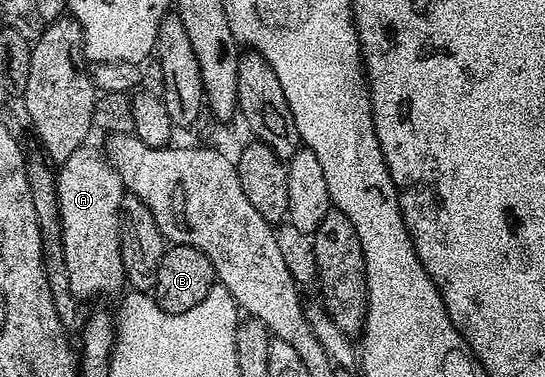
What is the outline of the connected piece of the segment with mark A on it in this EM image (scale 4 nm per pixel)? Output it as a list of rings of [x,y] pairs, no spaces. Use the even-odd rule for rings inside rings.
[[[84,144],[58,167],[55,186],[69,288],[79,300],[99,298],[102,294],[118,295],[125,286],[119,239],[125,193],[123,177],[116,172],[102,149],[94,150],[90,144]]]

